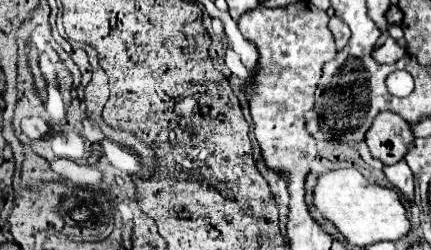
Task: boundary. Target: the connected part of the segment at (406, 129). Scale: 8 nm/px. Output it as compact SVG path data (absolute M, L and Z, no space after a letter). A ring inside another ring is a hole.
M380 113L366 135L366 145L374 159L384 165L394 165L404 159L404 153L408 153L408 145L412 145L414 139L410 125L400 115Z

